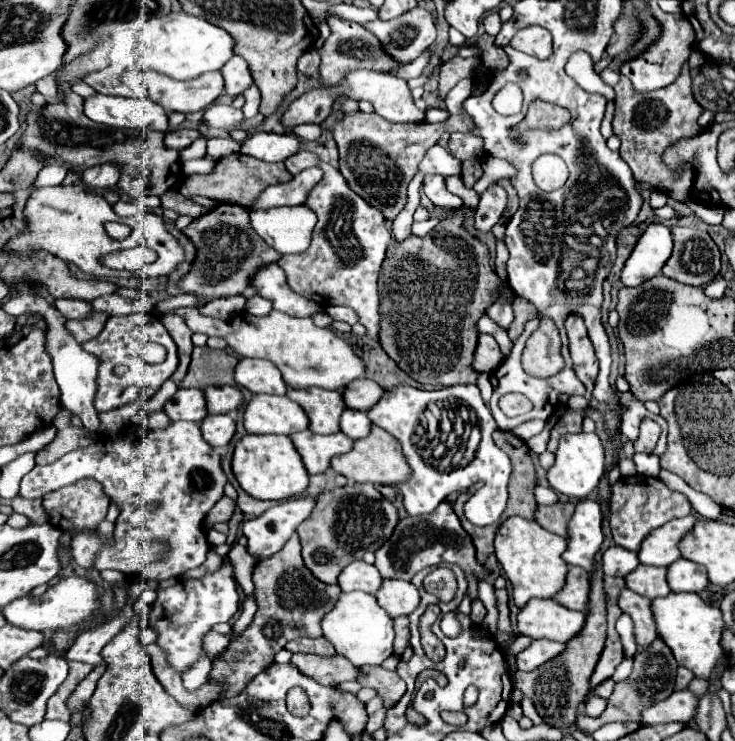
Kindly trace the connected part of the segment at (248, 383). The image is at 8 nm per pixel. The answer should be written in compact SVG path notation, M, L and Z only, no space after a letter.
M240 359L234 369L234 381L252 393L286 393L286 383L280 375L280 369L266 359Z

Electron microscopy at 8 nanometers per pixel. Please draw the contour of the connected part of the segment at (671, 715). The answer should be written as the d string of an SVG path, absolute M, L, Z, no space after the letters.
M684 689L684 691L674 691L668 699L654 703L642 713L642 721L648 725L658 725L658 723L670 723L670 721L682 721L682 723L692 723L694 721L694 709L698 709L698 697Z

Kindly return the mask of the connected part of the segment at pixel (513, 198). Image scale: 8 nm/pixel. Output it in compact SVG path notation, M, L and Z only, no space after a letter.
M500 179L498 183L504 185L504 189L506 189L506 193L508 193L508 207L506 207L506 215L504 215L504 217L510 219L512 213L518 209L518 195L516 195L516 191L514 191L514 187L510 185L508 179Z

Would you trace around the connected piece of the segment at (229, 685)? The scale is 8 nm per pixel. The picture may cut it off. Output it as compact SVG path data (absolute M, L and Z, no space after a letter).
M296 533L278 553L274 553L274 557L256 563L252 581L256 587L254 595L258 601L258 611L252 623L230 641L228 649L222 655L212 659L210 677L226 685L222 697L234 697L244 691L244 687L258 673L266 671L268 665L272 665L274 655L284 649L288 641L300 637L322 637L320 619L334 607L340 595L338 585L324 585L306 569L300 557L300 537Z

